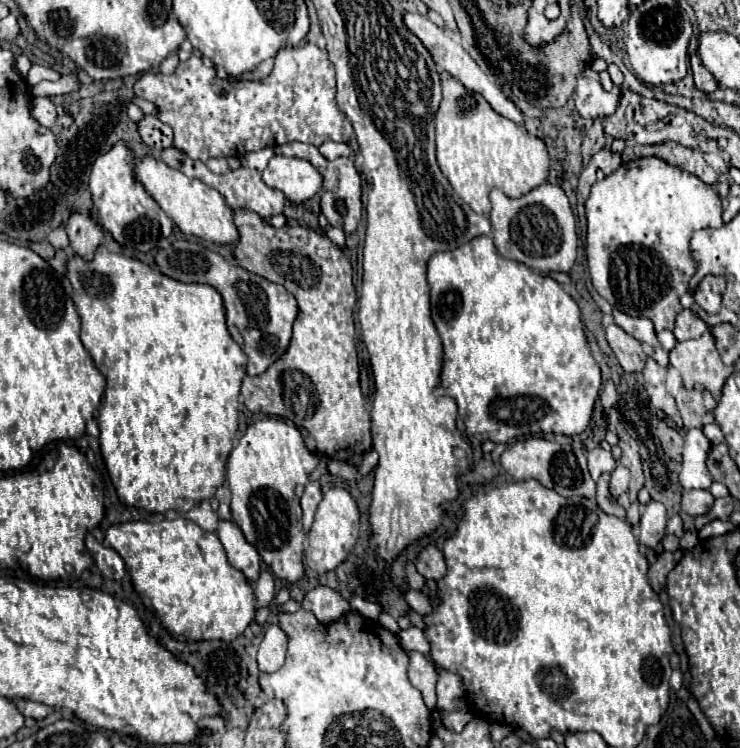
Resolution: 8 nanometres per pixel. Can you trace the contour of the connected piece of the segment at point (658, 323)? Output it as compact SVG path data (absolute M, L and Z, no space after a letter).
M646 157L620 165L612 175L592 185L586 201L586 219L586 255L594 289L618 311L650 319L656 331L672 329L676 315L682 311L680 295L688 291L688 281L696 271L696 263L690 257L692 233L722 225L720 197L696 175L672 167L658 157Z

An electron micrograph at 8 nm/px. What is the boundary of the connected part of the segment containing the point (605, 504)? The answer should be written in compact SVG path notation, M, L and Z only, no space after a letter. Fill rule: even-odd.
M610 473L606 475L600 475L598 479L598 491L596 491L596 503L602 507L602 511L606 511L608 515L616 515L620 519L626 517L626 511L616 503L616 499L608 493L608 479L610 479ZM600 481L606 481L606 483L600 483Z

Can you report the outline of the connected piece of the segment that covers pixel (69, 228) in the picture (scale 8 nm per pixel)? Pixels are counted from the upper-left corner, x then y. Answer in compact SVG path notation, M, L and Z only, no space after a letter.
M74 211L66 223L66 233L74 253L92 259L96 247L102 243L102 227L90 213Z

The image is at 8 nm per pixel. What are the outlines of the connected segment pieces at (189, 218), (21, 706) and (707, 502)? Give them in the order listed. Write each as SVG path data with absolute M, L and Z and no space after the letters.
M144 157L136 163L136 179L142 181L146 191L156 199L162 211L180 227L184 235L194 235L216 245L234 245L240 233L234 225L234 211L224 203L224 197L198 179L186 177L182 171L168 167L160 159Z
M16 699L14 701L18 711L24 715L24 717L32 717L36 721L44 719L46 715L50 715L54 709L48 707L48 705L42 705L42 703L34 703L34 701L28 701L28 699Z
M692 489L682 495L682 509L692 517L708 515L708 511L712 509L712 503L714 503L714 497L706 489Z

